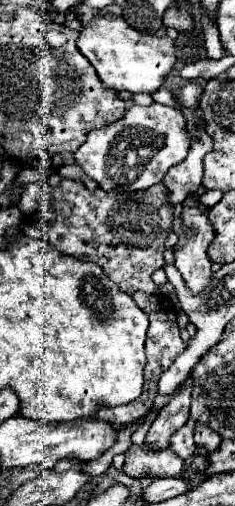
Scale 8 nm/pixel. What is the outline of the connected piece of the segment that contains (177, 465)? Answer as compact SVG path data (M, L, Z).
M132 444L132 448L126 452L126 462L122 472L134 480L142 478L176 478L184 470L184 460L176 458L172 450L160 450L160 454L148 454L144 446Z

